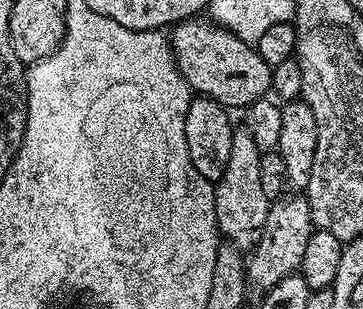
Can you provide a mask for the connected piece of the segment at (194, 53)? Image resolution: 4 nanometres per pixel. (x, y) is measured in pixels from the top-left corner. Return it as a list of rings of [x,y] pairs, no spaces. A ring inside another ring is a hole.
[[[194,16],[178,22],[171,30],[171,45],[181,78],[187,80],[194,95],[215,100],[226,108],[247,108],[270,93],[273,67],[265,63],[250,43],[239,40],[239,36],[212,20]]]

